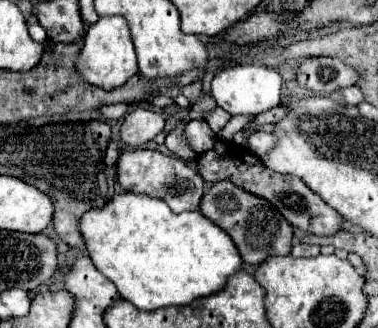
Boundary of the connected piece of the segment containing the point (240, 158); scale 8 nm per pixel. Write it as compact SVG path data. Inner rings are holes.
M216 138L214 148L198 156L198 174L208 184L216 184L218 180L230 180L232 184L240 186L242 190L246 190L254 196L262 196L264 200L274 204L274 208L292 226L296 226L304 232L330 236L330 234L342 230L344 218L334 208L330 208L326 202L322 202L322 198L316 196L306 184L302 184L302 180L298 180L296 176L282 176L282 174L270 172L258 156L254 156L250 150L242 152L242 146L236 146L234 142L226 142L226 140Z

